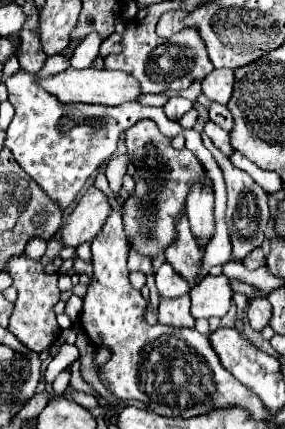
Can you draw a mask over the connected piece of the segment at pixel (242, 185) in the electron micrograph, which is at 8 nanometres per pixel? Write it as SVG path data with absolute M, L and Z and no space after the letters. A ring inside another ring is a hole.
M201 133L204 146L216 158L216 162L220 164L222 172L224 172L224 180L226 180L226 188L228 188L228 208L226 208L226 222L228 222L228 232L230 232L230 240L234 246L234 260L242 260L250 250L258 248L264 242L266 236L266 224L268 224L268 196L266 192L252 180L252 176L240 168L236 168L230 158L218 150L211 139L204 133Z

